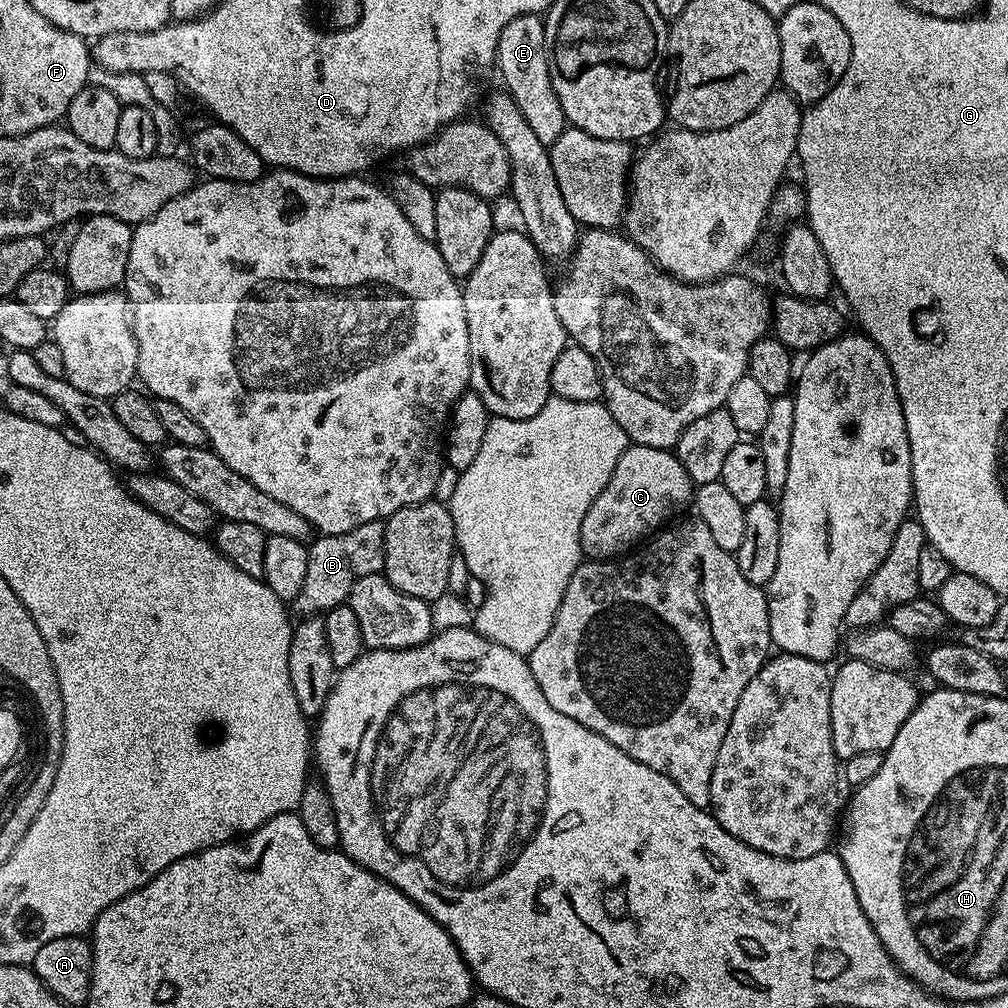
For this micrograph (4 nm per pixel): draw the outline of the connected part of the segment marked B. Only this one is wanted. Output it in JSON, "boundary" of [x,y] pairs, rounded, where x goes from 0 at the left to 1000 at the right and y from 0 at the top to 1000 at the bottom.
{"boundary":[[[382,517],[359,518],[359,522],[351,522],[351,526],[343,526],[343,530],[323,532],[314,531],[306,540],[306,561],[304,562],[304,577],[300,577],[300,585],[294,590],[292,602],[305,613],[334,603],[338,597],[344,596],[347,585],[355,573],[363,573],[363,569],[380,568],[381,565],[381,521]]]}

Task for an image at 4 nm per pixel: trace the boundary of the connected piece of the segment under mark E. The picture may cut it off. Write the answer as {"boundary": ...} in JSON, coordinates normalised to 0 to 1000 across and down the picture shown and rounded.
{"boundary":[[[535,15],[512,16],[510,22],[502,22],[494,38],[491,66],[496,67],[499,86],[510,97],[518,117],[526,121],[526,129],[530,129],[534,141],[547,145],[560,131],[562,120],[558,101],[554,101],[554,93],[548,87],[542,30]]]}

